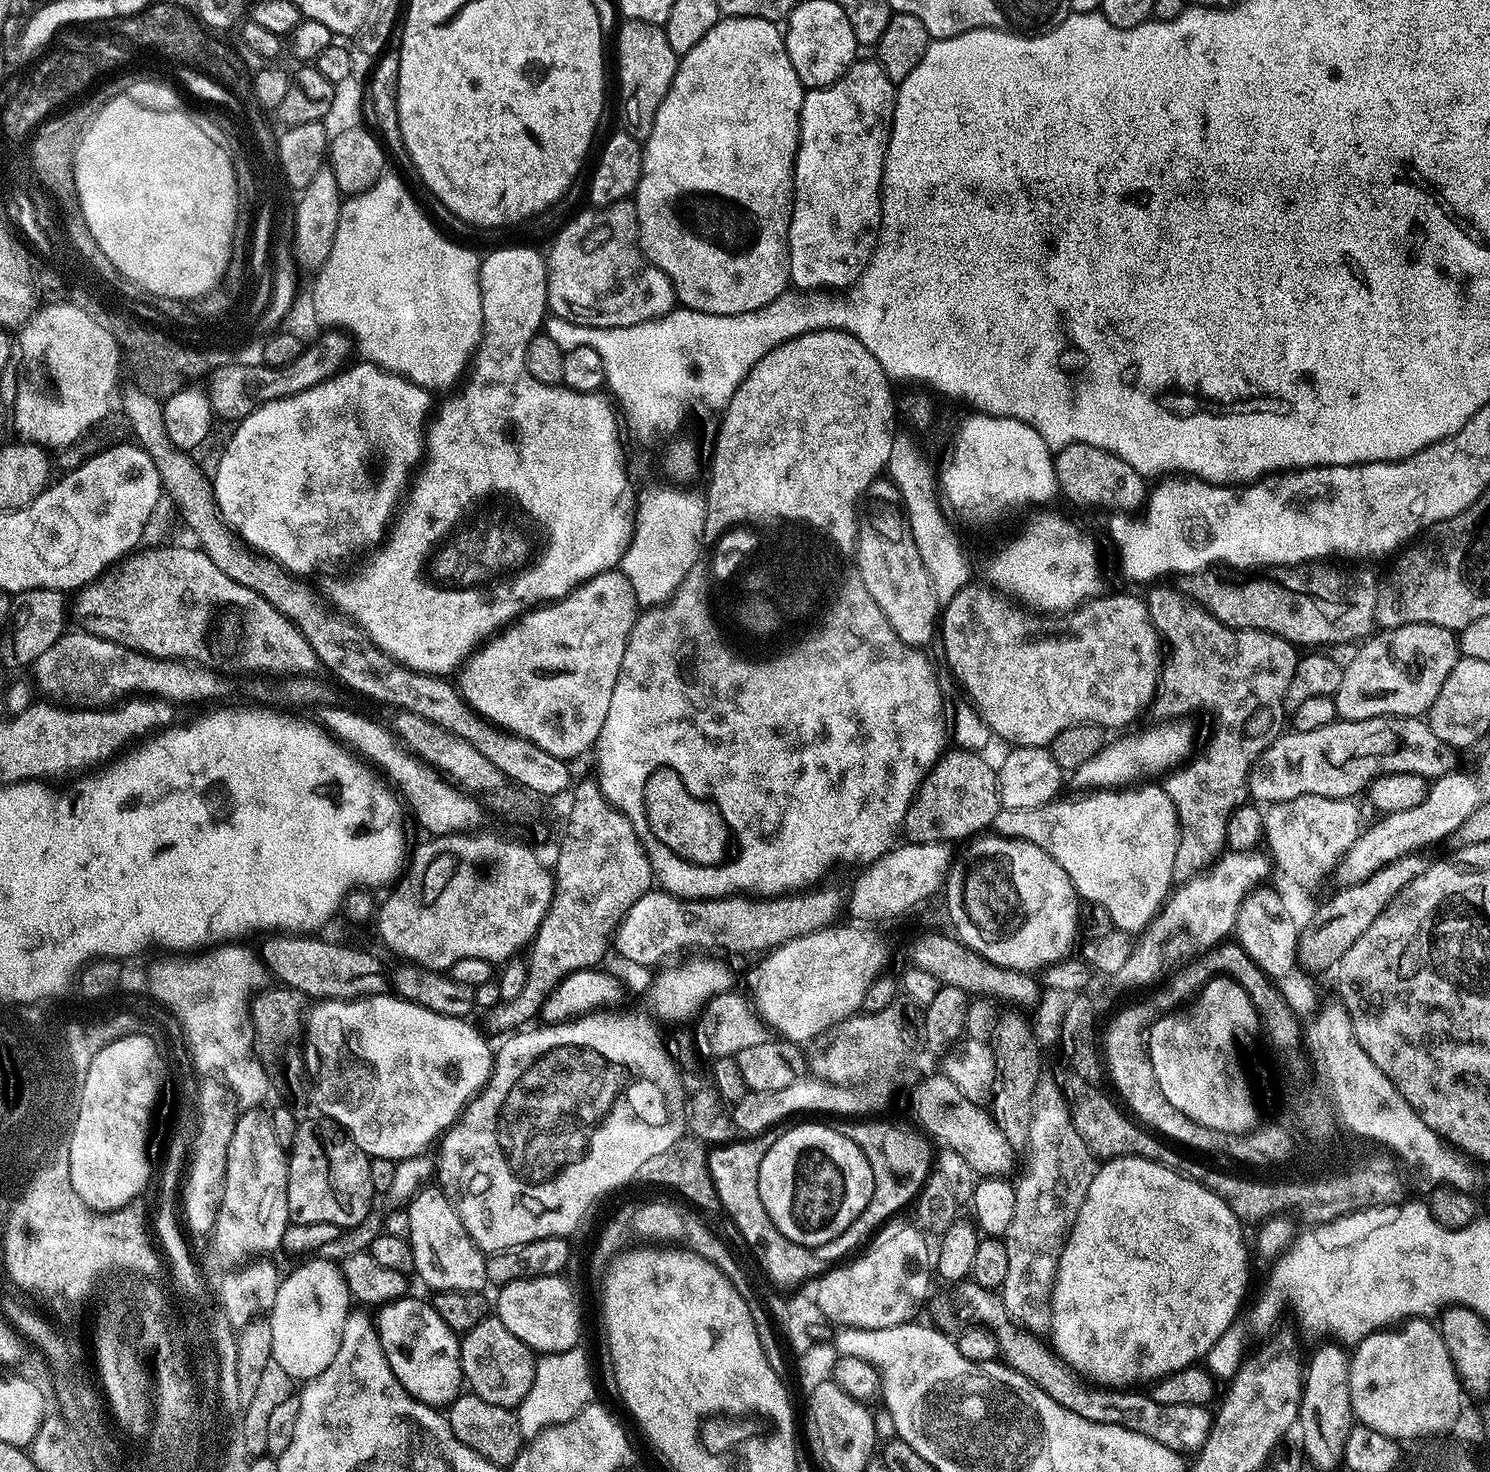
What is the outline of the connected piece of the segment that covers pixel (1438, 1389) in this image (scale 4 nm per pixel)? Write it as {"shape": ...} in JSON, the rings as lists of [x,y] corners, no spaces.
{"shape":[[[1413,1318],[1399,1326],[1389,1326],[1370,1334],[1355,1345],[1351,1353],[1350,1402],[1353,1417],[1370,1430],[1378,1430],[1378,1434],[1386,1434],[1394,1441],[1436,1438],[1439,1432],[1450,1431],[1460,1416],[1460,1396],[1462,1389],[1454,1362],[1450,1362],[1446,1342],[1442,1342],[1439,1327],[1431,1319]]]}

